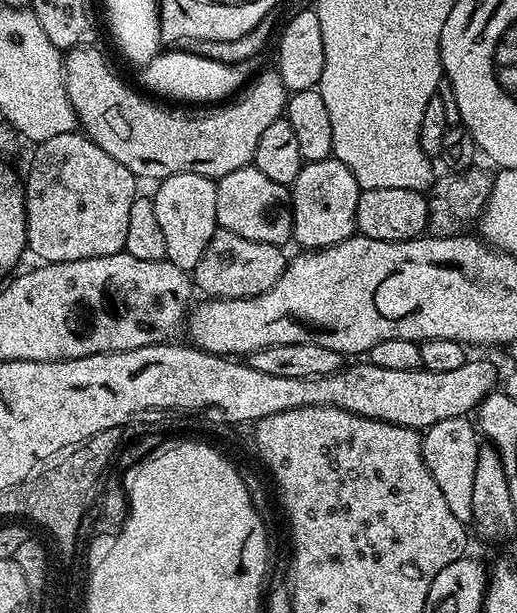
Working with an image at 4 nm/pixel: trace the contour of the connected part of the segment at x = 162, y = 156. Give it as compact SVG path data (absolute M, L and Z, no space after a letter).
M91 44L65 51L62 75L68 100L78 118L78 126L86 137L91 138L100 148L104 148L104 152L108 152L112 160L120 160L120 164L124 164L124 168L128 168L128 172L132 172L139 180L145 178L161 180L180 172L196 172L196 176L208 176L217 180L228 176L228 172L236 172L249 166L254 161L256 144L260 141L260 136L277 118L283 117L286 109L288 97L286 85L277 69L270 68L266 71L263 69L237 97L225 104L202 104L197 108L169 110L168 107L161 106L150 98L141 98L110 67L109 60L96 47L97 45Z

